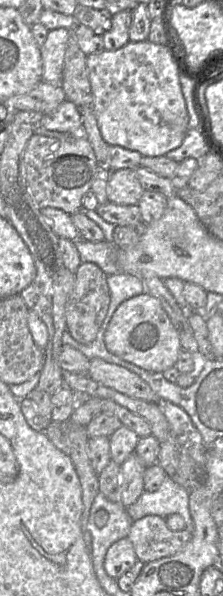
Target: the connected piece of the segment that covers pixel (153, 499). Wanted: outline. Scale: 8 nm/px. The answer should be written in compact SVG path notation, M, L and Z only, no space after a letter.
M166 475L161 486L154 492L143 492L135 503L126 507L127 513L138 520L147 515L166 518L171 514L183 517L187 530L193 531L194 522L189 509L190 492Z

